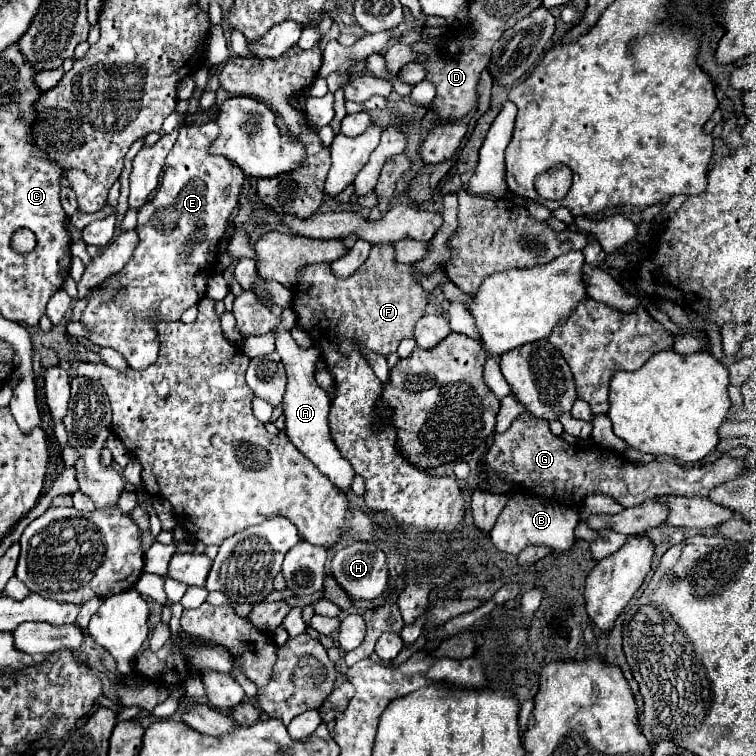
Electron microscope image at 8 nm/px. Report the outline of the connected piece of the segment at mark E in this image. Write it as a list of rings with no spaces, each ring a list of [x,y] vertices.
[[[187,124],[181,128],[175,146],[171,148],[169,156],[165,158],[163,178],[149,202],[145,202],[137,210],[137,236],[139,244],[125,264],[123,270],[111,274],[103,280],[93,296],[89,298],[83,314],[81,324],[87,328],[87,340],[97,344],[99,348],[113,348],[117,350],[133,370],[143,370],[157,360],[159,340],[155,336],[155,324],[147,320],[147,316],[155,316],[159,320],[179,320],[181,314],[199,304],[205,298],[207,280],[213,274],[213,266],[217,264],[217,244],[229,226],[229,216],[233,216],[239,204],[239,192],[243,186],[243,170],[223,158],[213,156],[209,152],[211,142],[219,136],[217,124]]]

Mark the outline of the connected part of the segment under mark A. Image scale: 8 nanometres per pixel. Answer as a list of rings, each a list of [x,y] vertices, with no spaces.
[[[277,328],[275,334],[275,350],[281,356],[281,362],[285,364],[287,372],[287,388],[285,396],[281,402],[283,416],[285,416],[285,432],[293,440],[295,448],[303,452],[331,482],[341,488],[343,492],[349,492],[351,480],[353,480],[353,468],[351,464],[337,452],[335,442],[331,440],[329,434],[329,424],[327,424],[327,412],[329,412],[329,398],[323,388],[315,382],[315,362],[319,360],[319,348],[301,348],[297,342],[291,338],[291,332],[285,328]]]

